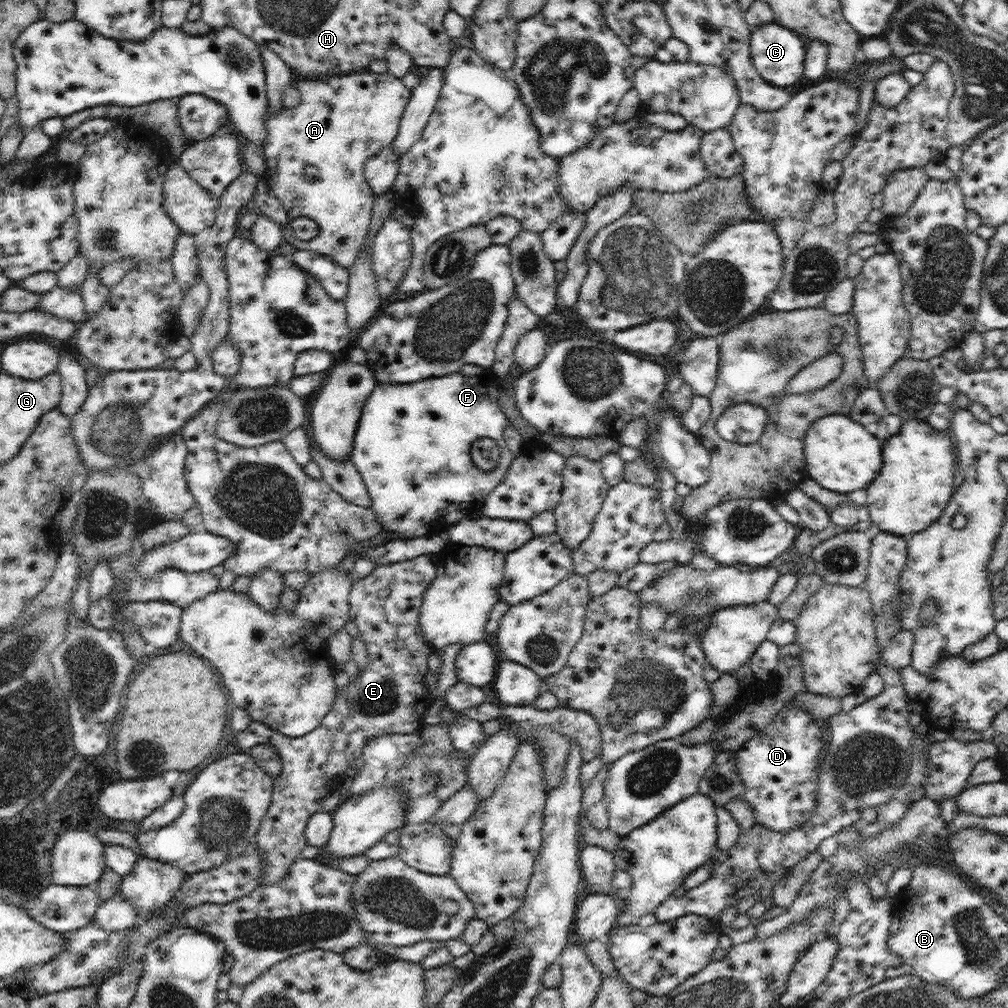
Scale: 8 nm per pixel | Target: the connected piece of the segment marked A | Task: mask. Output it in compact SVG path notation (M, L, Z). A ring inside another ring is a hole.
M370 70L347 72L325 79L296 78L300 90L300 104L296 108L282 108L278 114L266 104L267 142L262 145L266 158L266 173L270 189L285 209L289 220L298 216L312 218L318 225L319 233L308 241L301 241L294 235L290 223L284 226L284 238L294 248L323 255L335 264L348 269L364 244L371 225L375 192L364 178L364 164L371 154L390 146L399 132L402 113L411 97L411 89L404 86L401 78L389 71L379 74Z

